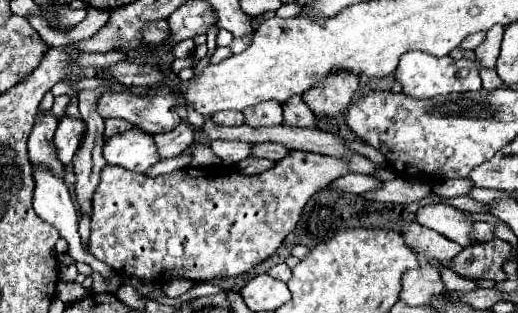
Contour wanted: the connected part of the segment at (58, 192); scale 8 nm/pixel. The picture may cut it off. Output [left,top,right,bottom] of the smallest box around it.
[33,167,115,279]

